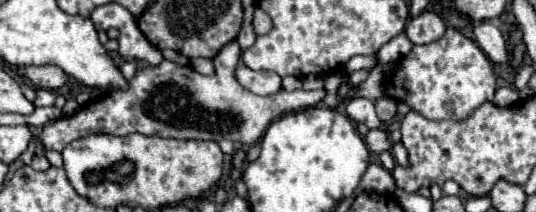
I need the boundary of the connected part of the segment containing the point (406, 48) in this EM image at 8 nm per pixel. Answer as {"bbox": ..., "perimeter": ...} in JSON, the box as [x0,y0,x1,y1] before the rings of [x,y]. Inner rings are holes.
{"bbox":[377,33,411,65],"perimeter":[[[405,33],[393,37],[389,43],[385,43],[385,47],[381,47],[381,51],[377,53],[377,63],[385,65],[385,63],[395,63],[399,61],[403,55],[407,55],[411,51],[411,41],[407,39]]]}

